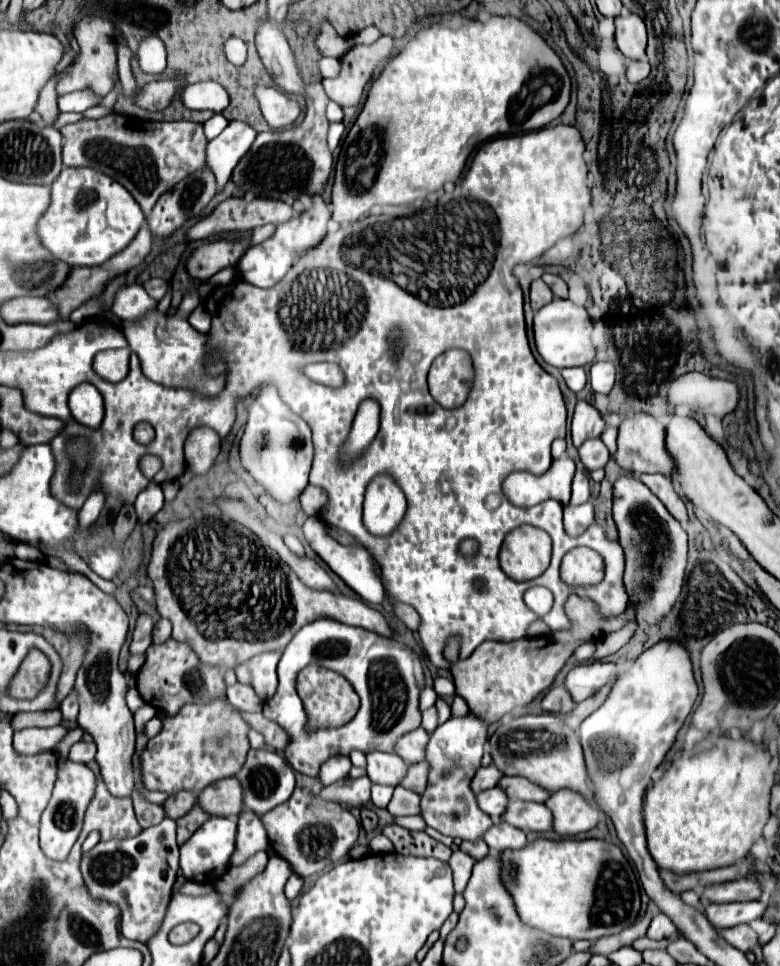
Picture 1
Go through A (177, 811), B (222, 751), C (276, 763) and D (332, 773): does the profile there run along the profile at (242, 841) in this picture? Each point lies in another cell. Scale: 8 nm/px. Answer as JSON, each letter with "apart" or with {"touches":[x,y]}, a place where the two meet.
{"A":"apart","B":"apart","C":{"touches":[252,811]},"D":"apart"}

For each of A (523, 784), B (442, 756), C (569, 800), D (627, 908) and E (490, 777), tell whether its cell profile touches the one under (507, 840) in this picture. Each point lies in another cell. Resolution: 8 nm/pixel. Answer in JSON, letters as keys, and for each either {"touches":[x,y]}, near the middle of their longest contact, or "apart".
{"A":"apart","B":{"touches":[487,829]},"C":"apart","D":{"touches":[516,848]},"E":"apart"}

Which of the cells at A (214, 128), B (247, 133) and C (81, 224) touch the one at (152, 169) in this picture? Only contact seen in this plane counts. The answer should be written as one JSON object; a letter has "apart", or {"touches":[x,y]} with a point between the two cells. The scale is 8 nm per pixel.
{"A":{"touches":[204,132]},"B":{"touches":[205,153]},"C":{"touches":[115,180]}}

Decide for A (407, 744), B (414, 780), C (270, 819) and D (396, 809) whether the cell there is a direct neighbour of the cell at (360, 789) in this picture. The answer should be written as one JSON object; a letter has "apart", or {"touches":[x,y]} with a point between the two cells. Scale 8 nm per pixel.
{"A":"apart","B":"apart","C":{"touches":[332,801]},"D":"apart"}

